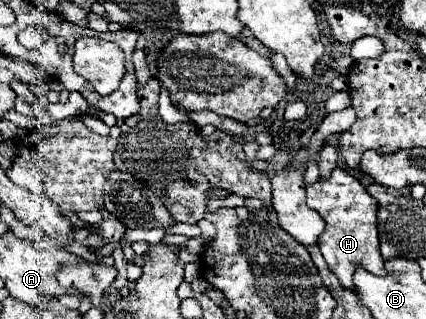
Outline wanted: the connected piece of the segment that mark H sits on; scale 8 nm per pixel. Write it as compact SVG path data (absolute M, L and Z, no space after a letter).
M335 168L327 180L317 180L307 186L307 206L317 210L327 224L319 236L319 248L343 288L355 290L353 274L357 268L365 268L375 276L385 274L385 260L377 238L377 202L355 176L343 168Z

